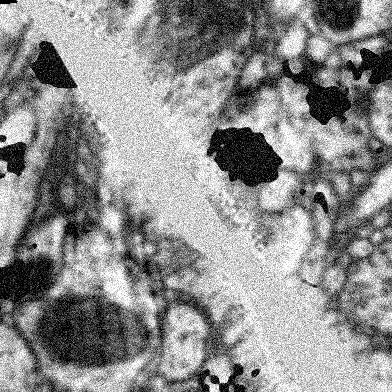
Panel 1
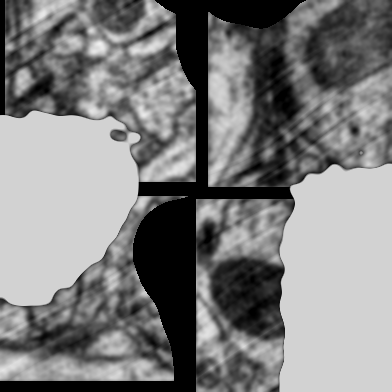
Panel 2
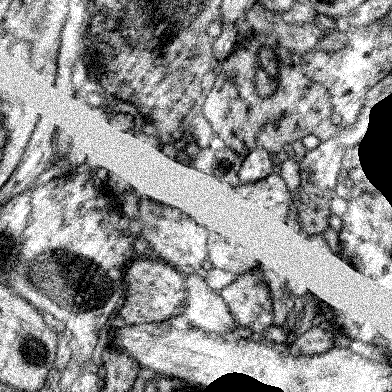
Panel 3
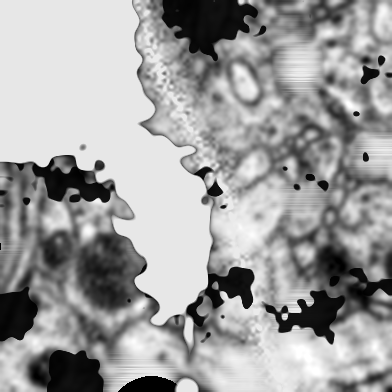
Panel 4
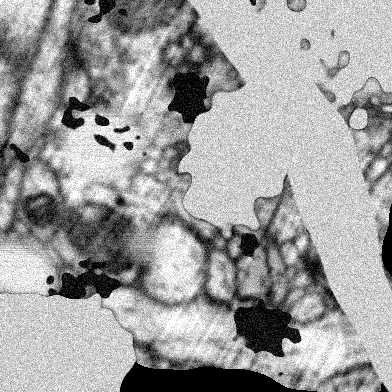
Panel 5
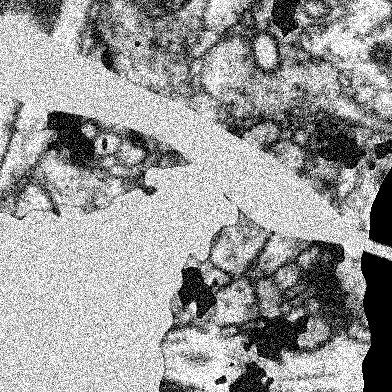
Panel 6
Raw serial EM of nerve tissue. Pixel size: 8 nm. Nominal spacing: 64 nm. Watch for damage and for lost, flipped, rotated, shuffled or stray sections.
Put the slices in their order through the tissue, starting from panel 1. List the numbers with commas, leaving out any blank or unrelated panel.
1, 2, 3, 4, 5, 6

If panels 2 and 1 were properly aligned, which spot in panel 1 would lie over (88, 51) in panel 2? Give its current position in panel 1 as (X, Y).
(314, 51)

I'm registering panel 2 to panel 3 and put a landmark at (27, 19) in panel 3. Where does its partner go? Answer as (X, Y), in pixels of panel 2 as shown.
(223, 52)

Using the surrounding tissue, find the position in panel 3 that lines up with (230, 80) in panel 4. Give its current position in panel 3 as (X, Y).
(251, 65)

